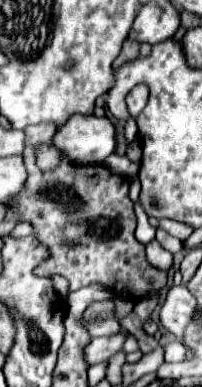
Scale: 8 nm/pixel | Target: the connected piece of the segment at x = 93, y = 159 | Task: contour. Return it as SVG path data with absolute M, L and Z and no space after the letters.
M72 115L52 137L56 149L64 151L68 161L78 165L102 163L114 153L114 125L108 117Z

